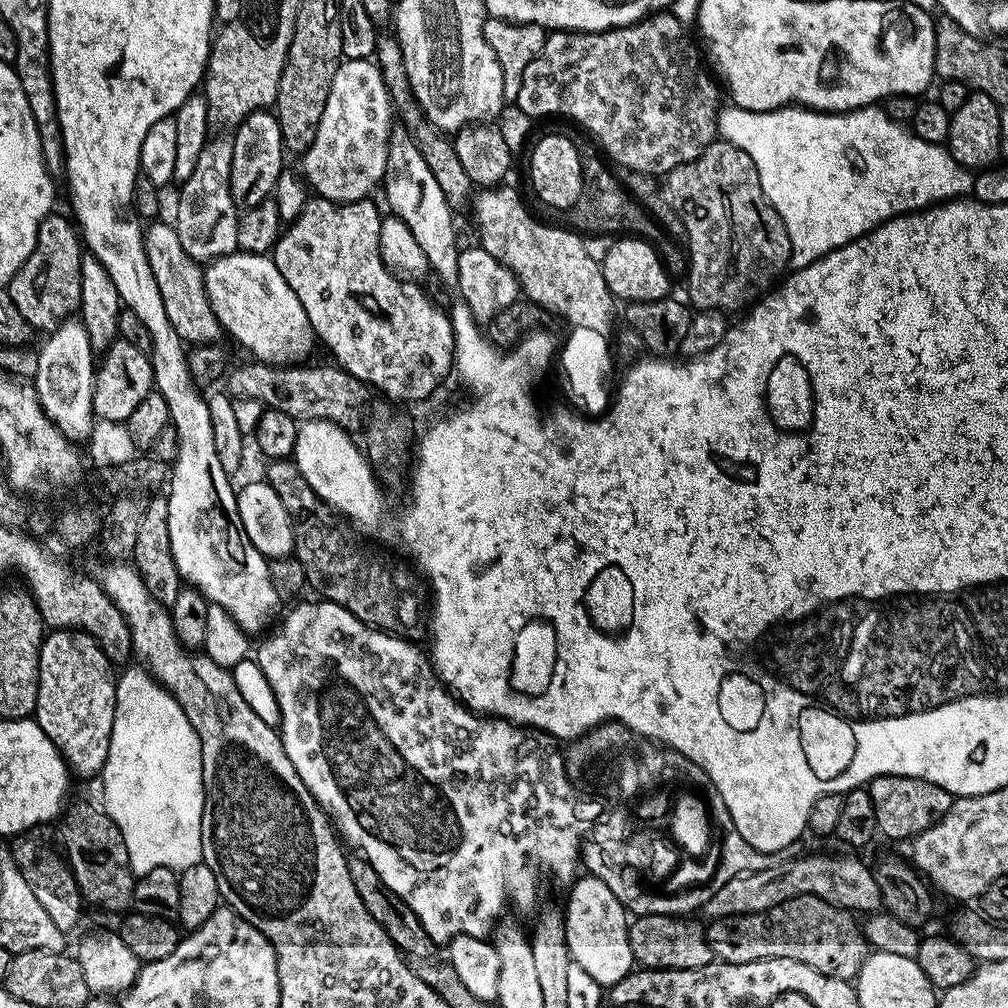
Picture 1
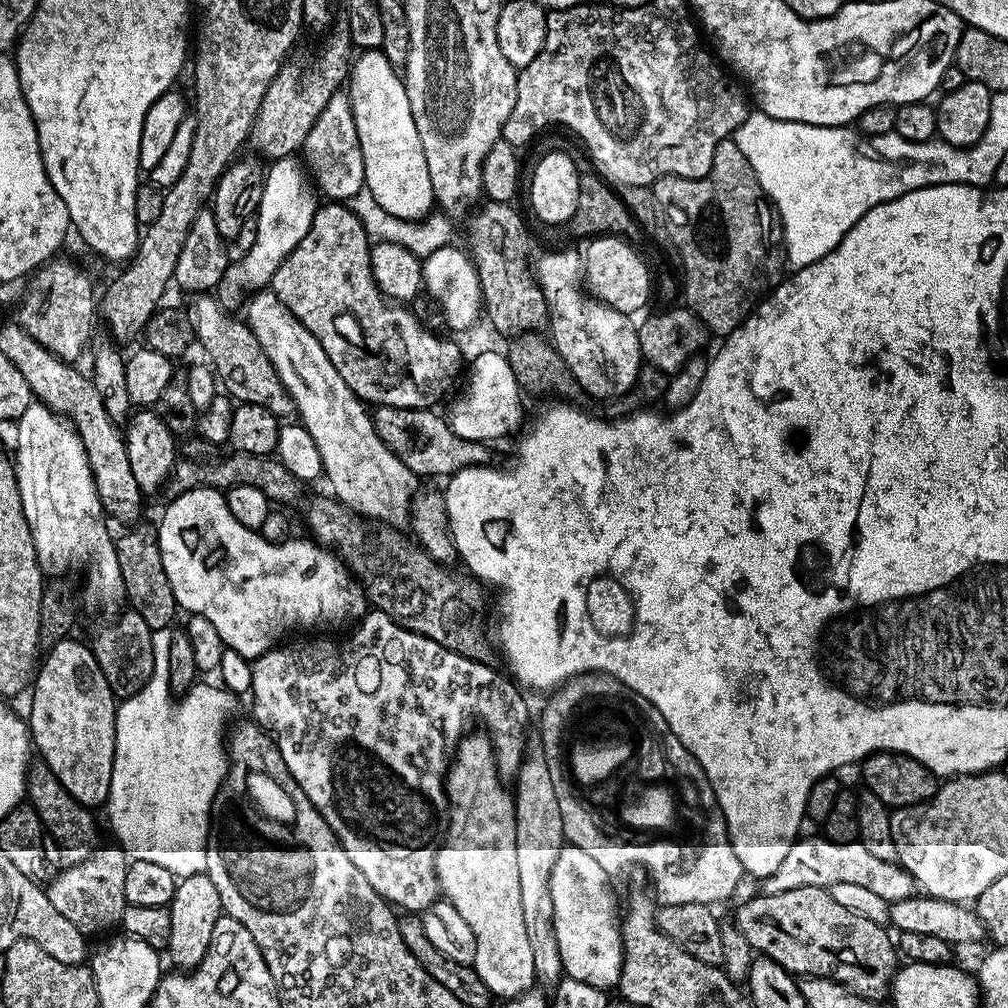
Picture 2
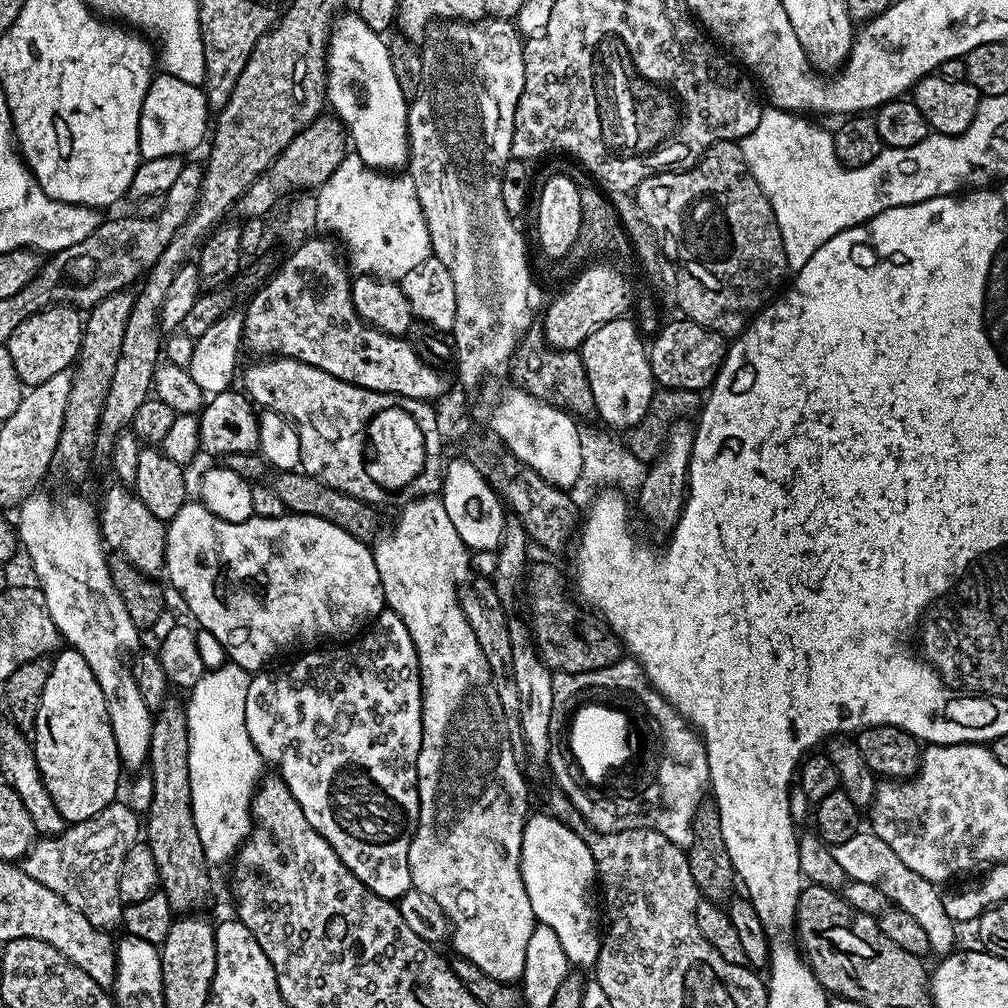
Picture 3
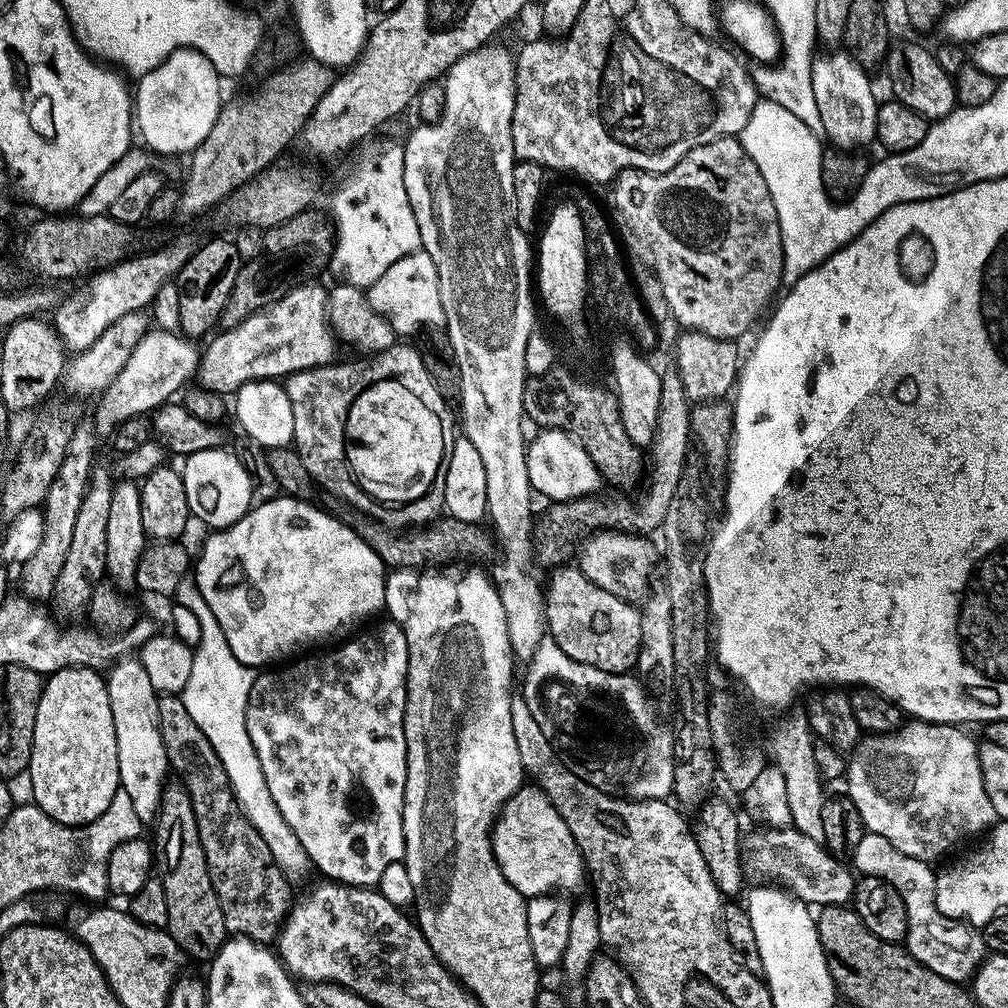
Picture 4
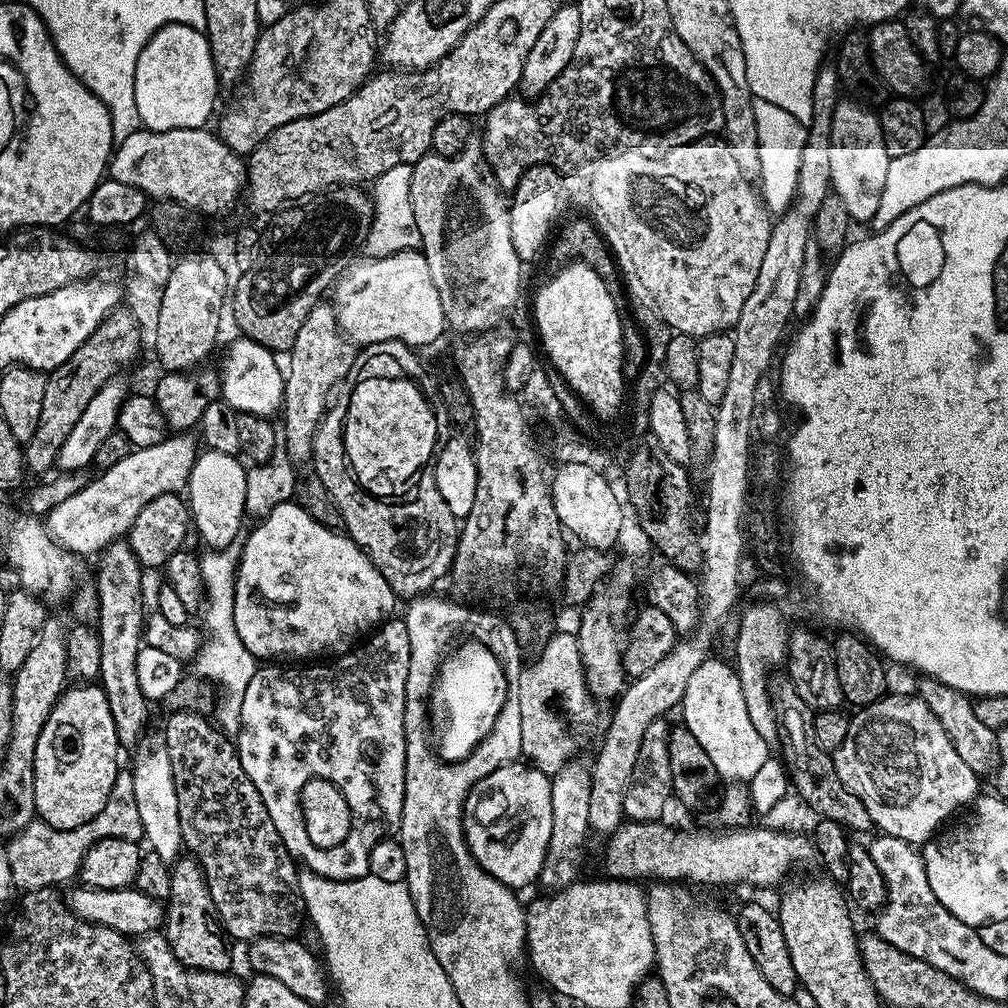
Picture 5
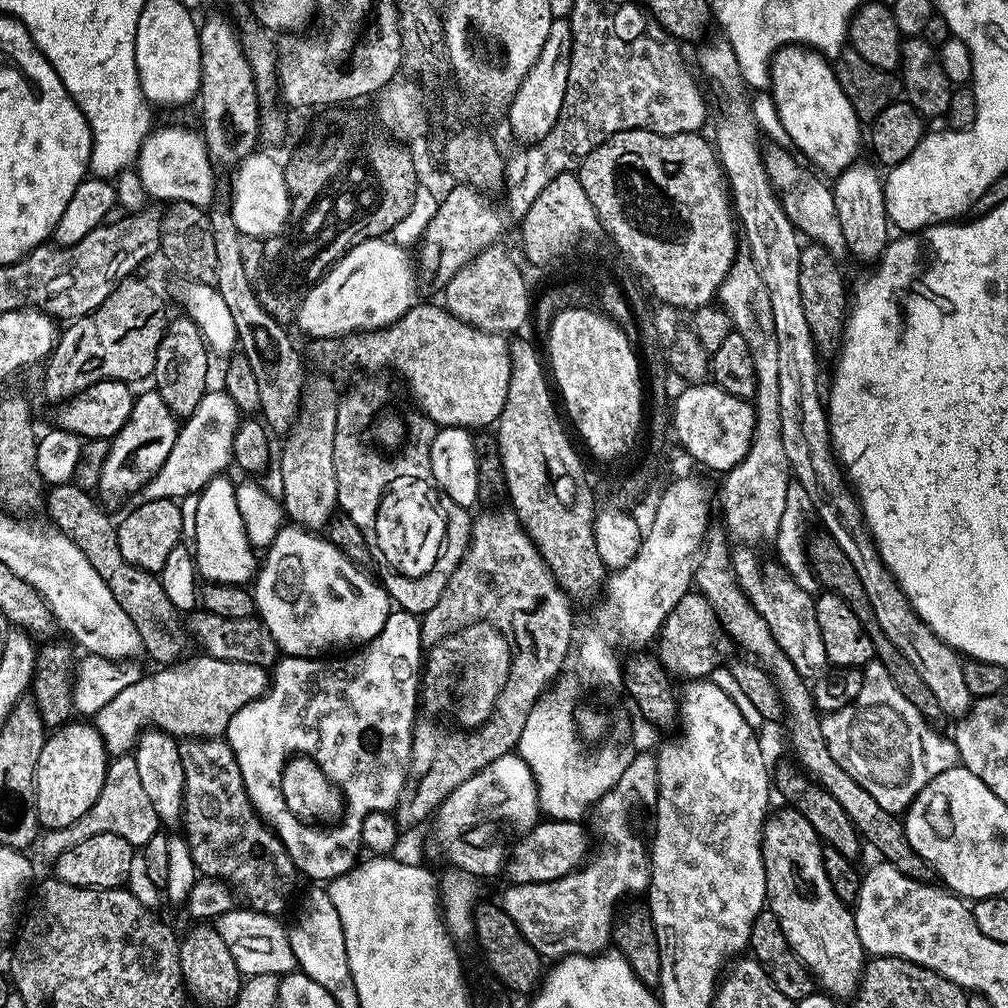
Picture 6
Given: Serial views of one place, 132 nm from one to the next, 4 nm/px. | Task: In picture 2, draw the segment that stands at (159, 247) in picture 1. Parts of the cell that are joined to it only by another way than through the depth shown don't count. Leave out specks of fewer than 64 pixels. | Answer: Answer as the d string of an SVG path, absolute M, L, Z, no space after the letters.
M196 294L191 297L192 305L186 308L186 319L192 325L195 339L208 351L207 359L222 385L223 391L240 404L257 404L269 408L278 418L293 415L292 396L284 386L270 358L262 350L258 338L243 319L235 320L231 311L224 309L215 295Z

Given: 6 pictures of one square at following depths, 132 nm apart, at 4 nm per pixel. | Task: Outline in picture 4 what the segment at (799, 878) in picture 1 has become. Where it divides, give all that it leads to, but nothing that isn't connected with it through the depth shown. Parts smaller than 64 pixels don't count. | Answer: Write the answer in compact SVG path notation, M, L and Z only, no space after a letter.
M865 831L862 842L858 842L858 850L854 850L850 860L860 876L882 878L890 886L894 886L902 902L906 902L908 953L942 978L957 982L971 981L976 969L986 959L984 937L975 927L965 924L962 920L946 918L938 910L934 899L937 873L932 872L933 865L929 861L902 854L902 850L894 847L889 840L869 831Z

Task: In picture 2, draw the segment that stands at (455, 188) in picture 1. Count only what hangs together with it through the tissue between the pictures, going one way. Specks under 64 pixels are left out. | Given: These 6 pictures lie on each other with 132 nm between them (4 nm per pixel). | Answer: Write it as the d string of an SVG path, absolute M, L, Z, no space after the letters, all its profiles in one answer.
M488 200L481 203L466 220L468 240L472 243L470 255L480 275L486 316L498 327L505 328L508 334L540 330L550 320L548 304L530 267L530 256L528 260L528 228L514 209L512 204Z

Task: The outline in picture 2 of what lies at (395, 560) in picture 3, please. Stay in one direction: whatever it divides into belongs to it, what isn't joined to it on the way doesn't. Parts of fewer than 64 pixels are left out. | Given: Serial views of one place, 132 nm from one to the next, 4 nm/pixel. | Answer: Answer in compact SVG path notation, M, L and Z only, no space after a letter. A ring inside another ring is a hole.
M271 290L256 292L247 301L247 310L248 327L251 328L254 338L258 338L266 356L270 358L284 389L292 396L298 416L300 412L299 423L310 434L310 438L314 438L314 446L318 446L320 461L324 466L323 475L326 480L328 476L328 484L332 487L331 495L365 521L379 522L384 526L407 525L412 501L418 491L418 477L377 434L373 413L366 407L365 401L358 399L350 390L350 386L346 386L342 374L334 370L334 362L326 358L326 350L322 350L318 338L314 338L314 334L310 334L310 330L306 330L306 326L302 326L298 318L294 318L292 311ZM487 734L481 736L465 735L459 741L454 749L454 755L446 768L446 789L447 800L450 805L450 827L446 832L446 842L441 843L436 851L436 881L440 884L440 892L443 899L466 918L470 930L474 930L474 942L476 943L476 962L475 969L478 978L487 986L488 991L496 998L511 998L519 996L520 993L529 991L536 980L536 971L534 970L534 954L530 951L530 937L526 934L526 921L522 918L522 889L518 882L518 846L516 845L516 802L511 791L504 789L505 781L501 779L499 768L496 765L496 750L493 747L493 739Z

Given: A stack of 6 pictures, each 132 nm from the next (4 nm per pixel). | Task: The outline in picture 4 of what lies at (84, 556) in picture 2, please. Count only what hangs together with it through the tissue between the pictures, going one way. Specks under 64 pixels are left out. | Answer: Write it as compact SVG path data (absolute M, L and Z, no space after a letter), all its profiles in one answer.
M138 658L120 660L109 668L106 683L118 738L120 787L126 790L126 794L130 794L130 803L134 805L134 811L141 822L155 821L160 812L164 786L170 775L167 750L159 728L158 694L150 682L150 674L146 674Z

